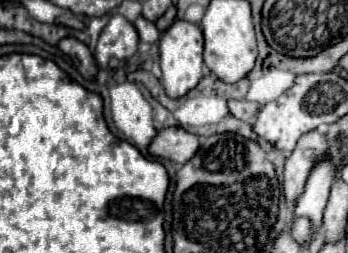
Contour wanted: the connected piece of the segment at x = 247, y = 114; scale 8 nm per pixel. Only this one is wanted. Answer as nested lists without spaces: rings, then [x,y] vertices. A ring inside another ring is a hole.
[[[228,101],[228,105],[230,105],[230,113],[242,121],[252,121],[262,107],[260,103],[252,103],[252,101]]]

